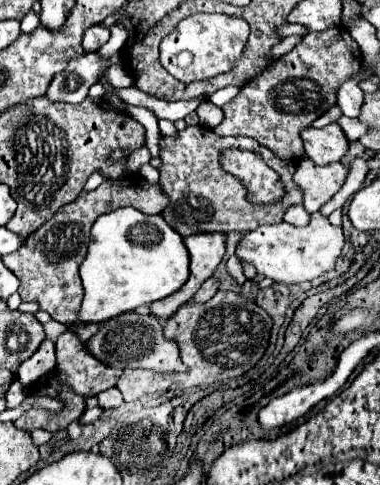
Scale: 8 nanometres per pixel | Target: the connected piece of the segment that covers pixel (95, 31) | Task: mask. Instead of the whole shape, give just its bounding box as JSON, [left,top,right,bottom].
[83,25,109,53]

